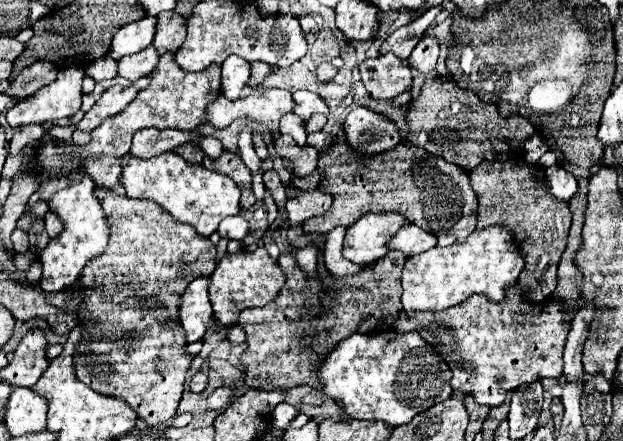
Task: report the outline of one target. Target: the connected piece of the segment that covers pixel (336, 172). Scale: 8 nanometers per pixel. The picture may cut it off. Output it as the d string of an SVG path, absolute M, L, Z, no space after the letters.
M336 143L328 153L320 153L318 169L322 173L314 171L305 177L291 176L294 187L315 190L326 175L320 189L330 193L334 203L326 215L310 219L312 233L328 233L334 227L352 225L366 213L404 213L424 231L436 237L454 235L458 243L476 229L478 199L470 187L468 173L410 143L400 143L388 153L378 153L376 157L364 157L352 151L346 143Z

